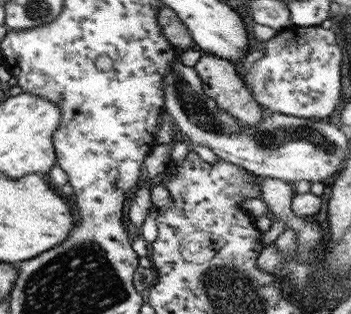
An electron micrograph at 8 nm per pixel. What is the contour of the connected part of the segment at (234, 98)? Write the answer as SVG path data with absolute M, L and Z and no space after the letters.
M205 56L194 66L202 80L202 89L216 107L227 111L239 124L257 126L262 107L246 89L240 71L232 63Z

